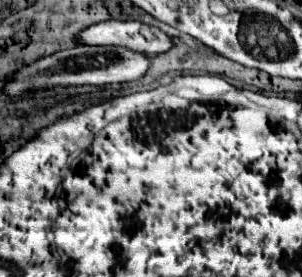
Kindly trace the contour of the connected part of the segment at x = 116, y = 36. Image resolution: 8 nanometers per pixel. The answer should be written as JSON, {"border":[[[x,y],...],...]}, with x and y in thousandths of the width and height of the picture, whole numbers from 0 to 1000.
{"border":[[[331,79],[305,87],[305,101],[278,101],[265,130],[252,130],[252,159],[272,166],[404,166],[444,188],[477,195],[536,195],[570,173],[563,137],[530,116],[517,94],[483,94],[470,79]]]}

